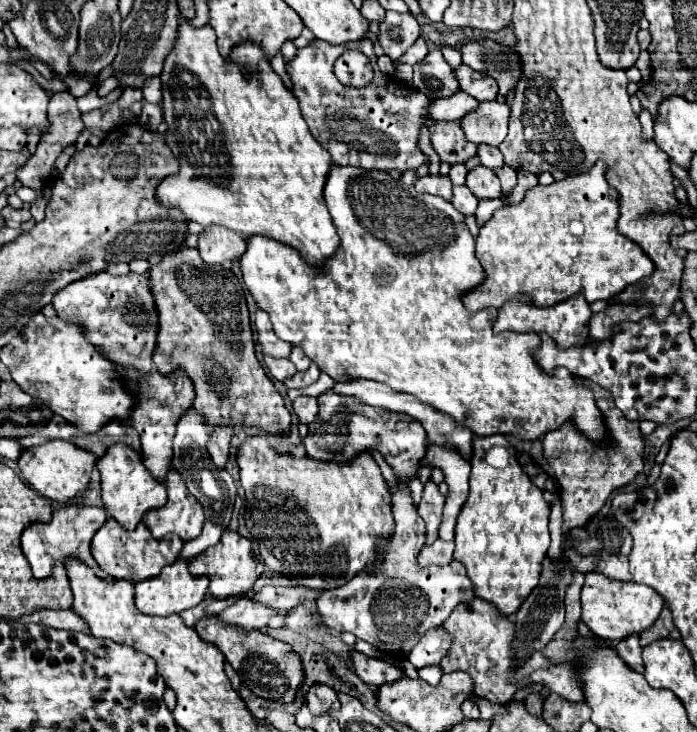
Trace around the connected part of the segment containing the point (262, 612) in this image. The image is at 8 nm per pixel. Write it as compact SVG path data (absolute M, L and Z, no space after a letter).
M240 599L238 603L234 603L232 607L228 607L226 611L220 613L220 619L228 625L240 625L244 629L262 629L268 625L268 621L274 615L288 615L290 611L280 611L274 609L266 603L258 603L252 599Z

